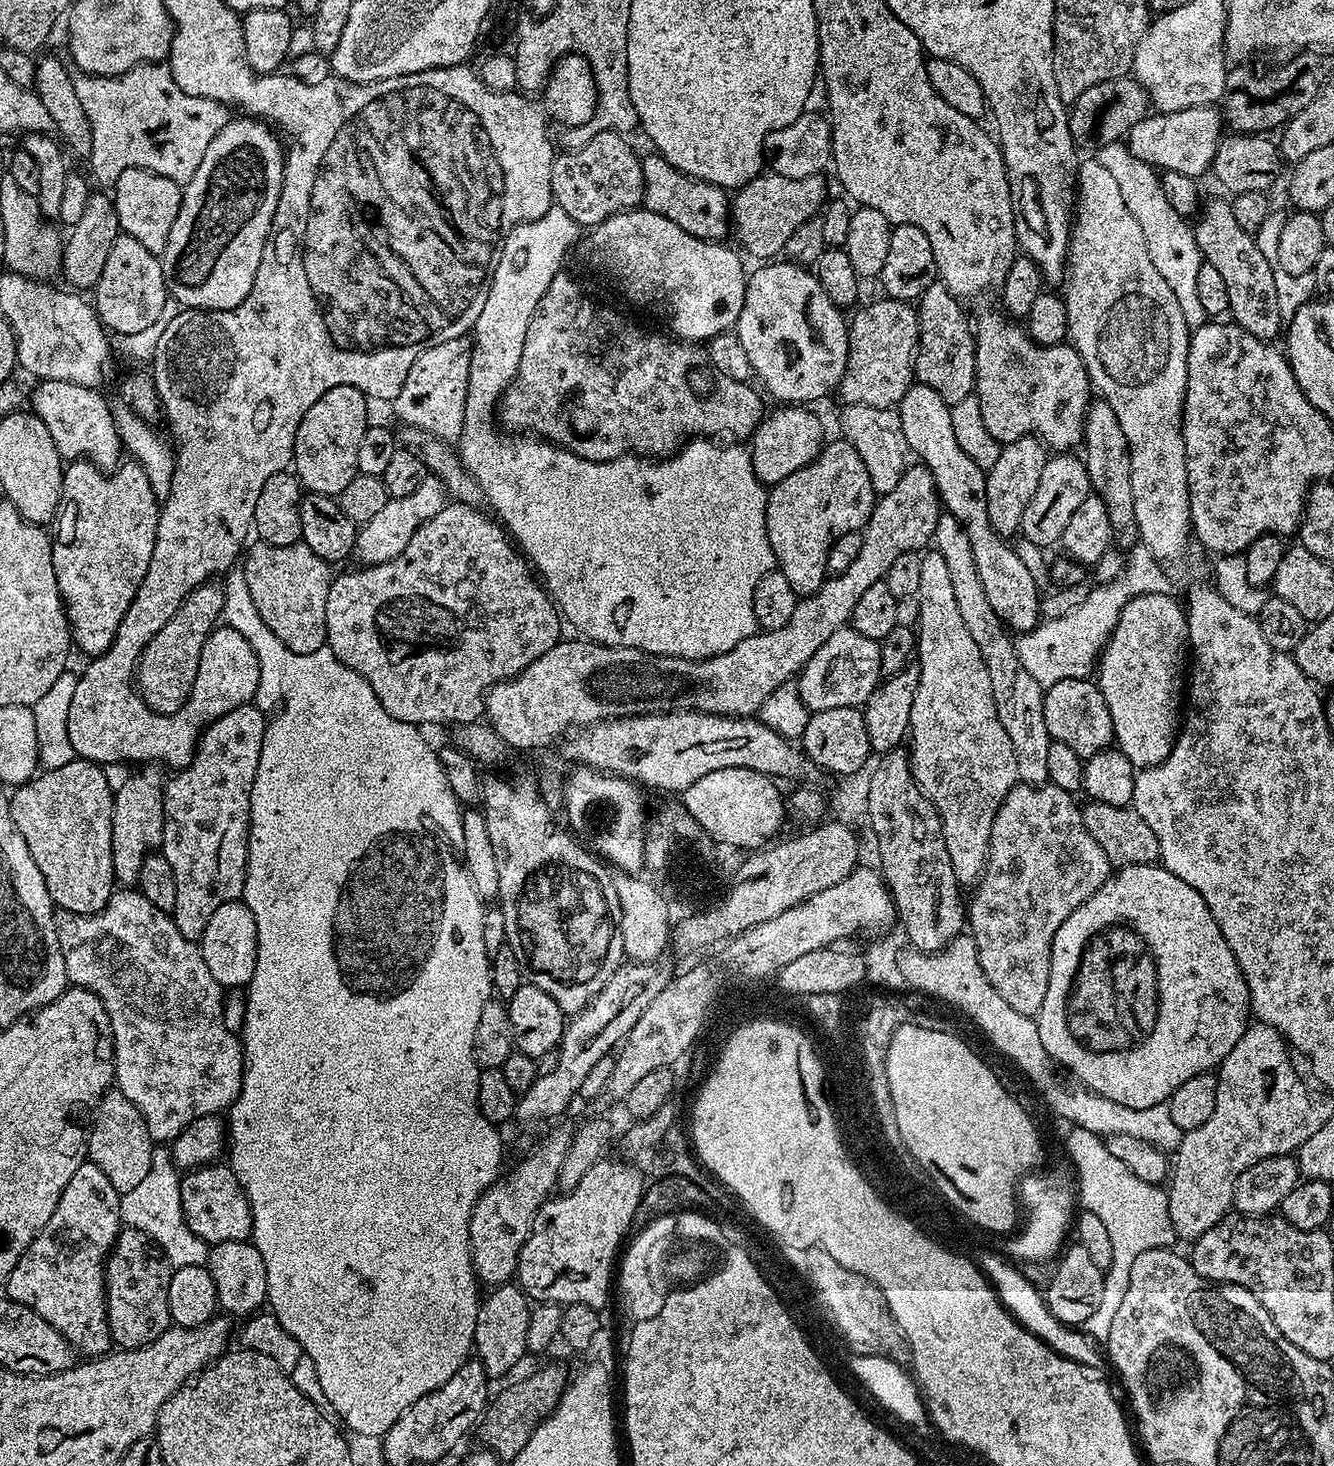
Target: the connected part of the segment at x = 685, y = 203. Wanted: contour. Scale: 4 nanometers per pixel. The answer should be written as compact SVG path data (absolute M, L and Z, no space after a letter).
M651 154L652 156L644 156L640 169L644 175L644 199L643 207L654 214L662 214L662 218L670 218L670 222L678 222L678 226L682 226L682 230L686 230L686 234L694 234L694 238L702 238L703 240L714 240L717 242L725 239L724 235L730 232L730 196L725 189L711 184L705 180L699 180L693 176L688 176L684 172L679 172L674 166L670 166L670 162L666 162L666 158L662 158L659 154Z

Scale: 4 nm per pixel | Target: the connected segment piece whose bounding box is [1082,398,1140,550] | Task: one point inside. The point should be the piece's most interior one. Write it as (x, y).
(1106, 456)

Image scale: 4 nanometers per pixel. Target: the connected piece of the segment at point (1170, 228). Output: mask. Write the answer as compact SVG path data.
M1124 142L1102 146L1094 158L1102 166L1106 166L1114 177L1127 209L1134 214L1135 221L1142 229L1146 250L1150 252L1155 269L1166 278L1167 285L1182 306L1182 318L1186 318L1189 329L1201 328L1209 317L1206 310L1202 310L1202 301L1198 299L1198 289L1195 286L1198 283L1198 266L1202 262L1200 247L1193 225L1185 216L1178 214L1178 210L1174 210L1174 206L1170 206L1166 199L1160 181L1161 173L1153 165L1142 162L1142 158L1134 158Z

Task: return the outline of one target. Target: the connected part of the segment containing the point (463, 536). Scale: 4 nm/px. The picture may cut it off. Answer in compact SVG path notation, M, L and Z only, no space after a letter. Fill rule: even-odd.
M445 503L444 509L438 515L430 518L422 526L418 526L414 538L406 542L406 550L402 550L398 558L381 564L360 566L357 567L357 572L344 572L341 576L337 575L326 594L326 634L328 635L326 647L343 664L350 666L350 670L362 674L362 678L370 682L370 690L374 690L378 702L382 702L382 710L386 710L390 718L398 718L398 722L417 726L425 726L424 724L459 726L477 723L485 715L484 697L487 696L488 691L494 685L501 684L503 680L511 680L519 672L524 672L526 666L530 666L530 662L542 658L542 654L546 654L546 650L553 648L561 639L562 616L553 597L542 587L529 561L518 551L509 533L491 515L483 516L480 510L479 507L470 504Z

